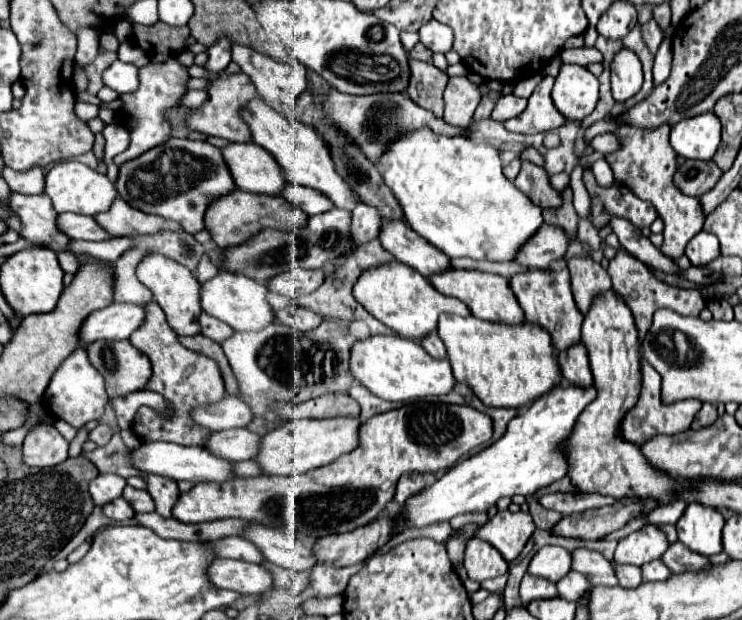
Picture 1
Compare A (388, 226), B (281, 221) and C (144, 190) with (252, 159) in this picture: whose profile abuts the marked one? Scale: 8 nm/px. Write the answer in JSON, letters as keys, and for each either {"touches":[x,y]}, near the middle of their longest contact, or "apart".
{"A":"apart","B":{"touches":[256,193]},"C":{"touches":[227,167]}}

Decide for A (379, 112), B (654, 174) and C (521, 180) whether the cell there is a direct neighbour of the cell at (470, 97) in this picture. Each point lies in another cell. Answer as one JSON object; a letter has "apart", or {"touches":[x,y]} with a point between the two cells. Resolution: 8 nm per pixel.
{"A":{"touches":[452,125]},"B":"apart","C":"apart"}

